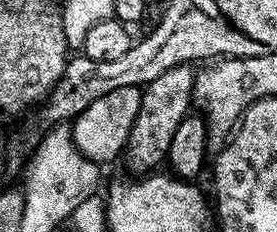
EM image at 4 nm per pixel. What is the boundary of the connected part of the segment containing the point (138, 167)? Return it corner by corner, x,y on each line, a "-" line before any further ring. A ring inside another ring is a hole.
190,65
174,66
169,68
169,72
161,72
161,76
157,76
157,80
148,86
142,87
141,108
137,112
137,120
133,120
125,147
127,166
135,173
132,175
146,176
158,171
162,167
159,165
167,162
169,144
173,144
173,132
177,132
177,124
181,124
193,106
195,75
196,71

